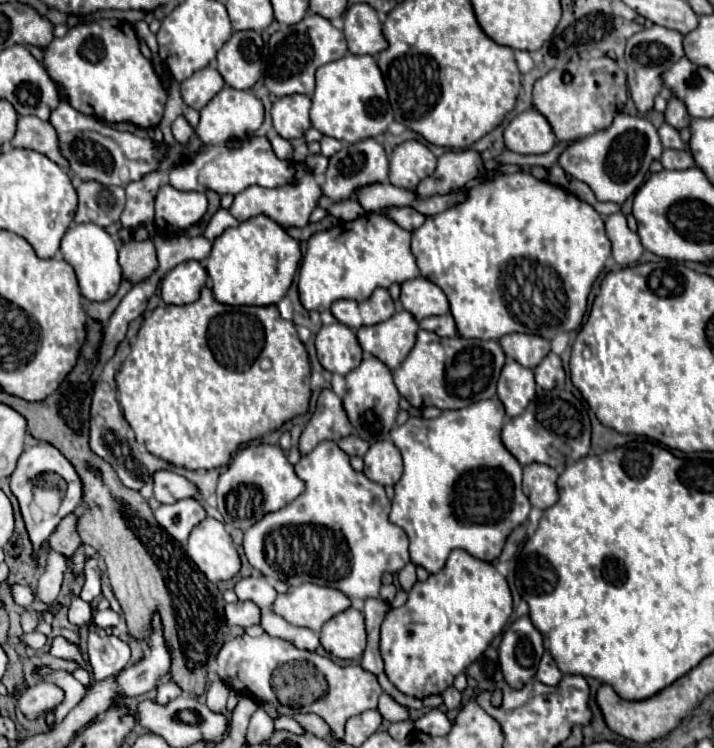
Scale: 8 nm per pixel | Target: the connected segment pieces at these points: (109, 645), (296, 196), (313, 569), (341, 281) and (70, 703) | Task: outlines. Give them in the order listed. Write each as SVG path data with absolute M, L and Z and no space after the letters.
M95 630L89 632L87 638L87 652L91 658L94 679L102 680L103 674L113 676L117 672L117 660L121 660L121 670L129 664L129 646L121 642L117 636L107 634L99 636Z
M301 164L301 168L297 168L297 184L295 186L281 186L281 188L261 188L261 186L249 186L247 190L235 194L235 202L229 208L229 212L239 220L245 222L253 216L265 214L269 218L273 218L279 226L287 228L303 228L309 222L309 216L313 212L313 208L317 206L321 198L321 188L315 184L311 172L305 168L305 164Z
M321 442L319 446L315 446L315 450L311 450L311 454L305 454L301 456L301 460L295 464L295 474L305 482L305 492L295 498L291 504L287 504L285 508L277 510L277 512L271 512L271 514L265 514L257 524L253 524L247 532L245 532L245 540L243 540L243 548L245 548L245 556L249 560L249 564L253 568L257 568L265 578L271 578L271 580L281 580L285 582L287 586L301 586L305 582L311 582L311 584L319 584L319 586L329 586L329 588L335 588L343 594L347 594L351 600L353 598L379 598L379 588L381 588L381 576L389 570L391 574L397 574L407 562L409 562L409 540L407 540L407 534L389 522L389 512L391 512L391 502L387 500L385 496L385 488L371 482L365 474L359 474L351 468L349 464L349 458L347 454L343 454L343 450L339 450L339 446L335 442Z
M365 214L309 238L299 268L299 296L307 310L325 312L339 298L363 302L377 288L403 284L417 276L419 268L411 254L411 234L385 214Z
M41 668L39 670L39 674L47 674L47 680L49 682L53 682L53 684L57 684L59 688L63 688L63 692L65 692L65 700L53 710L53 714L55 714L55 722L59 724L83 698L85 698L85 694L87 694L87 688L81 684L81 682L77 682L71 674L67 674L67 672L63 672L63 670L49 670L49 668Z

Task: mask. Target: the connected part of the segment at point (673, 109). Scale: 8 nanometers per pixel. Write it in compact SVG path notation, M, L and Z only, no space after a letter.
M669 96L667 100L667 110L665 110L665 122L671 124L675 130L687 128L691 118L687 114L687 108L683 104L683 100L679 100L677 96Z

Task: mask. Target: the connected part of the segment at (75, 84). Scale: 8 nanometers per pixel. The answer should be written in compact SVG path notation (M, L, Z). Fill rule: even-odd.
M91 22L71 28L63 38L53 38L45 50L45 68L59 82L75 110L105 122L131 122L153 128L161 122L165 90L157 80L153 64L141 54L139 40L129 24L129 36L111 22Z

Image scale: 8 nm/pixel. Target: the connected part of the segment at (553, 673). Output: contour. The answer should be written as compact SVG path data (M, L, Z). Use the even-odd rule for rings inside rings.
M545 652L543 658L541 658L541 662L539 662L539 668L537 668L535 678L537 678L539 682L547 684L547 686L555 686L561 676L563 676L563 674L561 674L561 670L555 666L555 660L551 658L551 654Z

